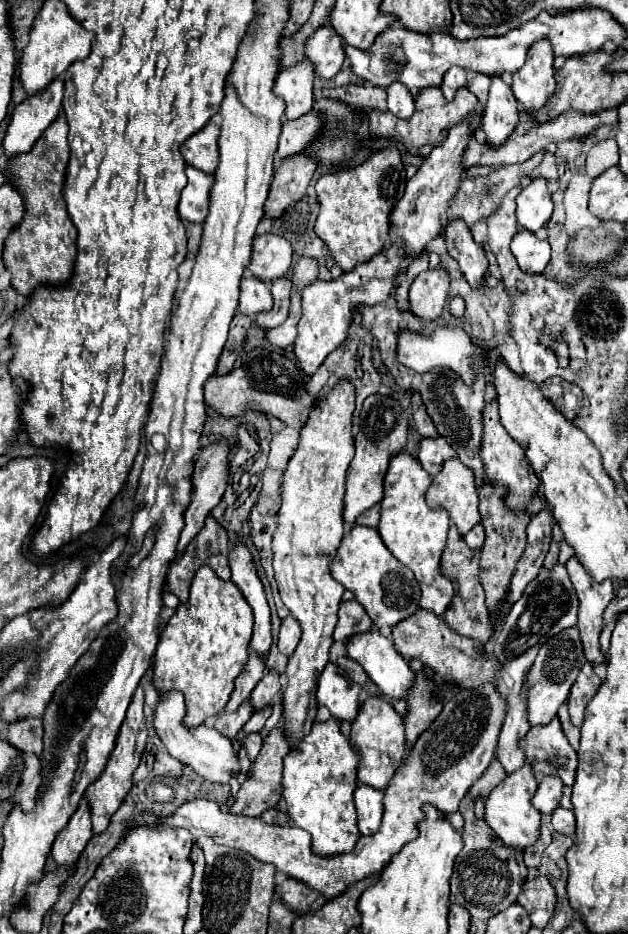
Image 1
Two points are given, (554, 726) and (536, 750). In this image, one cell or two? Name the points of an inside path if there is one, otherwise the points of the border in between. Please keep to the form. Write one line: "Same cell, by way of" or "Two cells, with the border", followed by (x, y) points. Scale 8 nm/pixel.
Same cell, by way of (546, 745), (546, 755)

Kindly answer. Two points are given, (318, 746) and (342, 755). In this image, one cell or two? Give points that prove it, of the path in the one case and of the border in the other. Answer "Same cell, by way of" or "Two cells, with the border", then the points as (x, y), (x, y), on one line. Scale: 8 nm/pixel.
Same cell, by way of (333, 752)

